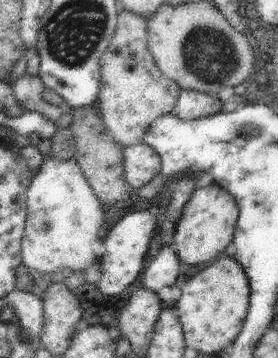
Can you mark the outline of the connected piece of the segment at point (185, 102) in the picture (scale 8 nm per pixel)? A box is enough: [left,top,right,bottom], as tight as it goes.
[172,90,222,121]

